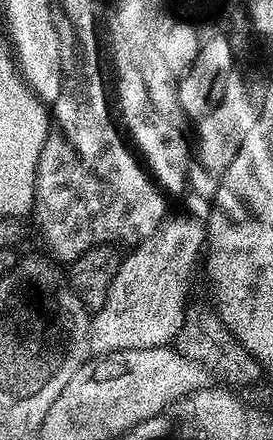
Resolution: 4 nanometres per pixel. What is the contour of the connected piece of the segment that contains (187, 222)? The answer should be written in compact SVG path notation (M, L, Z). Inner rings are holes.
M197 175L191 176L188 181L188 192L185 194L184 202L186 201L186 209L190 213L182 213L179 217L171 216L169 219L162 222L162 225L156 232L147 237L143 237L141 241L137 242L135 253L130 253L121 258L118 262L118 270L116 275L112 279L112 287L108 291L108 299L104 303L104 307L100 307L93 314L90 323L90 352L94 355L109 355L115 353L122 353L126 351L132 351L133 349L142 348L160 348L162 346L169 346L171 342L175 340L182 326L182 314L184 312L184 306L187 304L188 298L186 298L186 292L190 289L190 276L194 273L194 268L199 268L200 258L204 253L204 246L206 245L206 220L210 216L212 208L212 202L214 194L218 192L218 186L220 184L219 178L214 177L197 177Z

